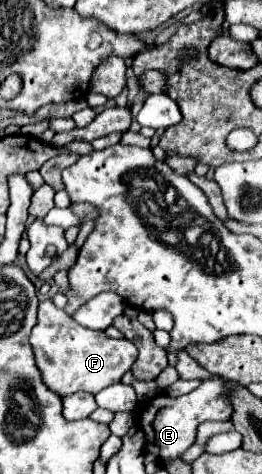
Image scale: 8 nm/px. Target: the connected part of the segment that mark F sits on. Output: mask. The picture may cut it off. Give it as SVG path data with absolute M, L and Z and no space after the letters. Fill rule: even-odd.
M52 300L40 302L38 324L32 328L30 344L34 348L36 364L46 386L60 396L74 392L98 394L106 386L118 384L138 358L138 348L126 338L108 338L104 332L80 326L64 310L56 308Z

